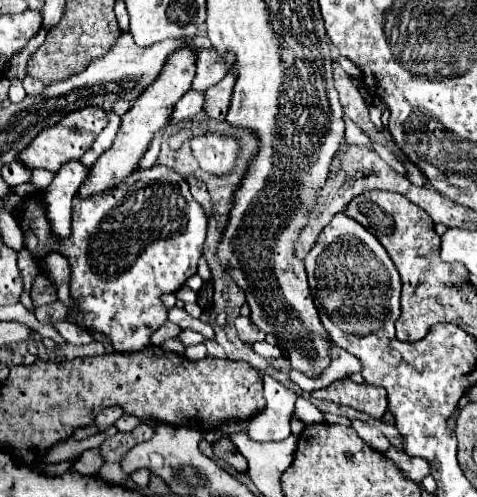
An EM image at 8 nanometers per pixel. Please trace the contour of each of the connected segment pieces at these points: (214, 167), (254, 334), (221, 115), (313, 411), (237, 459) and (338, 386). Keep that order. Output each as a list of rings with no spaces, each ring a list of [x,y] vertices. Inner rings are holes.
[[[208,132],[204,136],[192,138],[192,152],[200,162],[200,168],[214,174],[224,174],[234,164],[238,144],[232,138]]]
[[[246,316],[236,318],[236,330],[238,330],[240,340],[246,342],[246,344],[256,344],[256,342],[262,342],[266,338],[266,334],[262,334],[262,330],[258,330],[250,322],[250,318],[246,318]]]
[[[226,74],[222,82],[212,86],[210,90],[204,92],[204,112],[214,118],[214,120],[224,120],[228,106],[230,106],[230,94],[234,86],[234,74]]]
[[[302,396],[296,400],[296,406],[294,406],[292,416],[294,416],[294,418],[298,418],[298,420],[302,420],[306,425],[324,422],[324,420],[322,420],[320,410],[318,410],[312,402],[308,402],[306,398],[302,398]]]
[[[222,436],[222,438],[220,438],[212,448],[214,448],[216,458],[228,462],[232,468],[236,468],[238,472],[246,474],[246,470],[248,470],[248,462],[246,462],[246,458],[244,458],[236,448],[234,448],[234,444],[232,444],[228,438]]]
[[[350,378],[336,380],[328,388],[312,392],[312,396],[336,404],[352,406],[360,412],[366,412],[372,418],[382,418],[388,410],[388,396],[384,388],[376,388],[370,384],[356,384]]]

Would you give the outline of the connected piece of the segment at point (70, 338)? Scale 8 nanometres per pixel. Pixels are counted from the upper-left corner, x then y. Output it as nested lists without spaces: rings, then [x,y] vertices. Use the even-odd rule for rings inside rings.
[[[62,320],[62,322],[52,322],[52,326],[58,330],[58,334],[68,342],[68,344],[90,344],[94,338],[88,334],[88,330],[84,330],[82,326],[70,322],[70,320]]]

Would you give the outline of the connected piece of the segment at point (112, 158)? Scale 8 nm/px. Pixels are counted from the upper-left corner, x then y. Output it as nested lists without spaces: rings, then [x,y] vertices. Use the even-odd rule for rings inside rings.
[[[178,50],[174,56],[168,58],[166,66],[162,68],[160,78],[154,80],[154,84],[150,84],[148,90],[144,90],[132,104],[132,108],[122,116],[122,124],[120,124],[114,144],[90,168],[88,178],[82,182],[82,186],[76,192],[78,198],[90,198],[98,192],[106,192],[106,190],[118,186],[120,182],[124,182],[128,176],[132,176],[138,170],[138,164],[140,164],[142,156],[146,154],[152,136],[160,128],[166,126],[166,122],[174,110],[174,104],[190,90],[194,70],[196,70],[196,56],[190,50]]]

